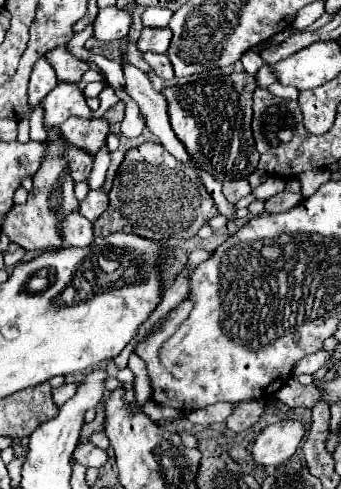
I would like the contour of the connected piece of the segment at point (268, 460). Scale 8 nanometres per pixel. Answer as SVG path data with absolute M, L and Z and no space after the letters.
M282 420L266 426L252 446L254 462L262 468L288 462L298 450L304 434L304 424L298 420Z

